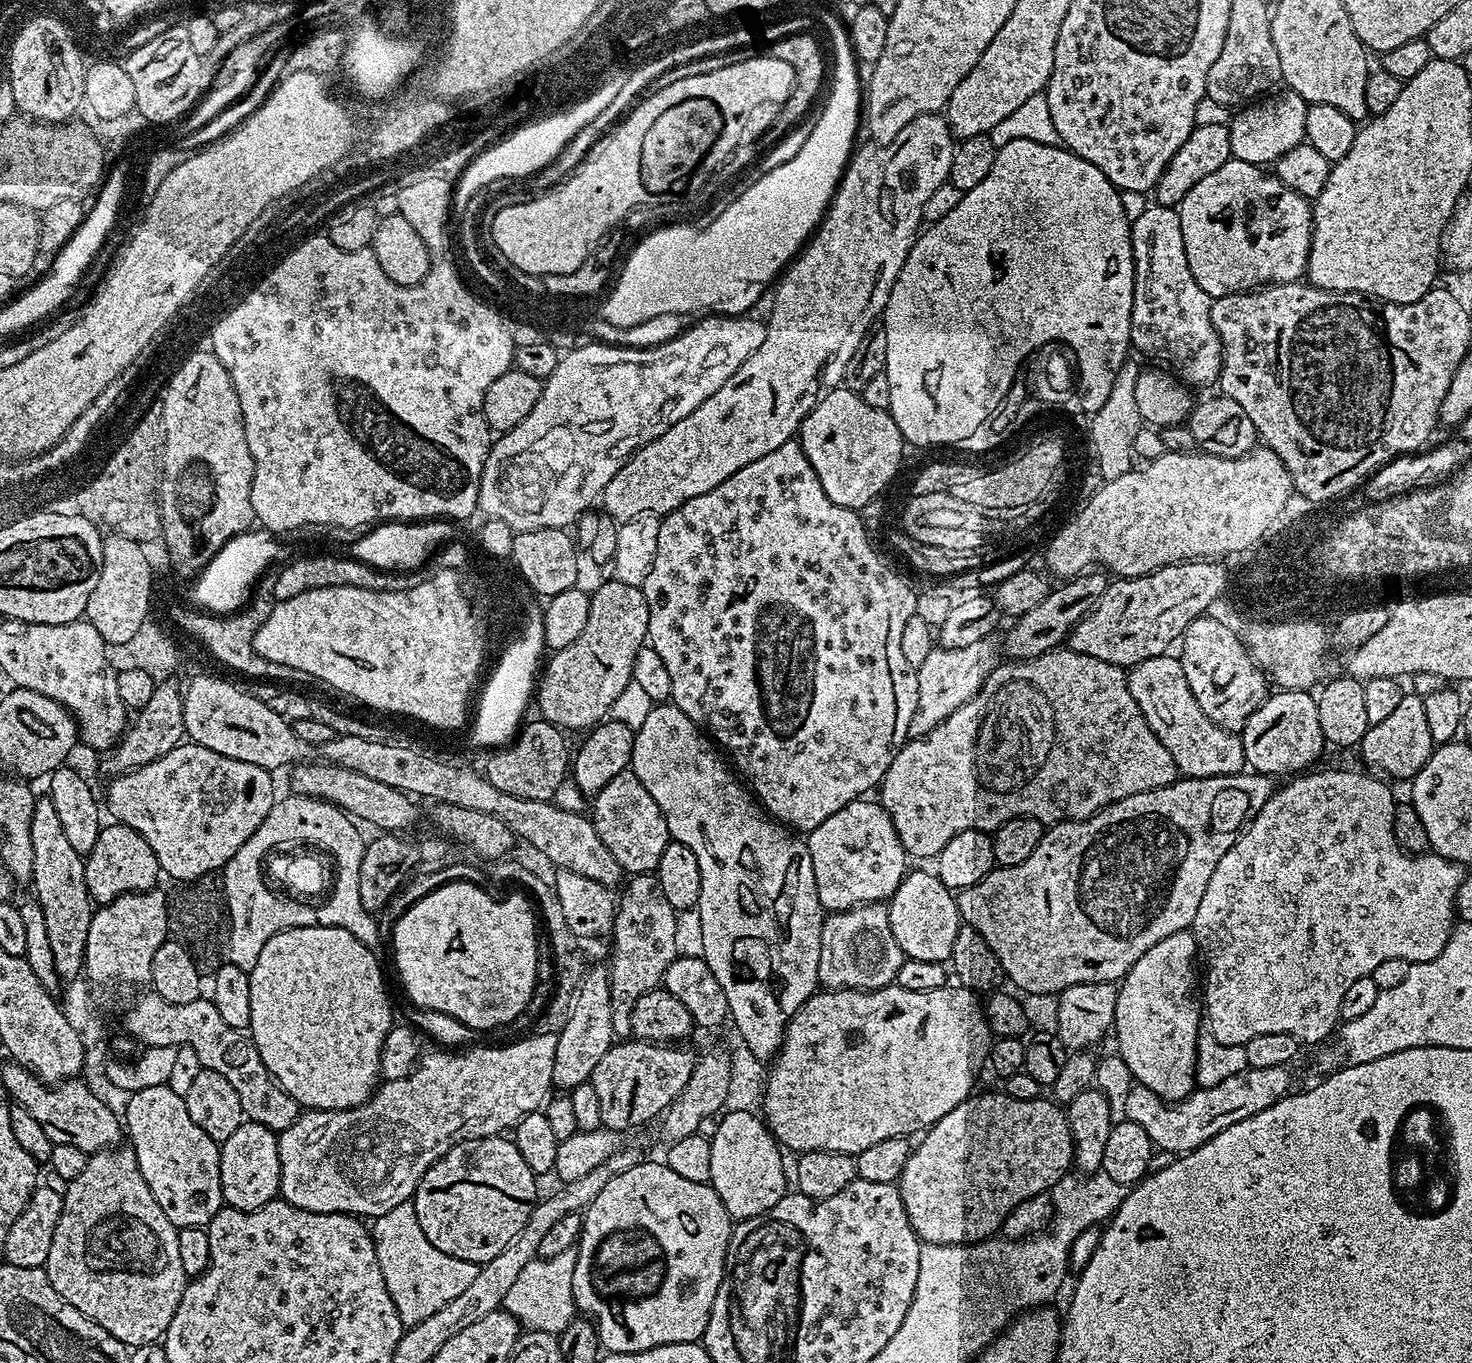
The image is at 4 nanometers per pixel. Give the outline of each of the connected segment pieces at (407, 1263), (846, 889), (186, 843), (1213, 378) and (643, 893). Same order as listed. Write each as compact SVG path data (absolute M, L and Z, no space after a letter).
M412 1200L375 1217L371 1221L370 1231L382 1278L386 1278L386 1290L390 1290L390 1298L394 1298L400 1321L406 1326L416 1324L421 1318L434 1314L434 1310L442 1310L446 1302L458 1298L458 1294L462 1294L462 1290L474 1282L480 1269L480 1265L474 1262L442 1254L442 1250L438 1250L438 1246L434 1246L430 1238L422 1234L416 1205Z
M861 798L842 806L838 814L830 814L822 826L807 833L806 843L810 850L810 862L814 866L814 882L818 890L818 902L825 913L845 912L857 908L859 904L887 902L898 890L906 873L909 871L910 857L905 852L898 838L898 830L894 830L894 822L890 814L875 799Z
M181 742L177 748L170 750L170 754L166 754L146 766L135 768L133 772L117 775L113 779L116 781L108 788L108 804L106 800L106 808L107 811L108 808L112 811L111 819L113 821L130 826L135 832L142 834L142 838L146 838L146 842L150 842L150 850L154 850L154 854L160 863L160 871L165 877L173 876L176 882L187 882L223 869L224 865L230 862L230 858L234 858L234 854L238 854L238 850L242 850L242 842L246 842L250 838L250 834L254 834L254 830L258 830L258 826L264 824L266 814L270 814L273 804L278 799L276 788L272 785L272 776L273 773L262 766L254 766L250 762L238 762L234 758L214 754L214 750L206 750L206 746L201 744Z
M1152 202L1144 207L1142 214L1138 214L1136 220L1131 221L1132 230L1132 257L1134 258L1134 266L1136 273L1134 274L1134 302L1132 303L1132 321L1130 322L1130 334L1132 335L1130 344L1133 349L1136 348L1144 356L1149 356L1149 361L1155 362L1157 365L1163 366L1174 376L1179 376L1185 384L1195 386L1195 384L1212 384L1215 385L1220 378L1220 367L1222 366L1222 346L1218 334L1212 325L1210 310L1212 309L1213 297L1206 294L1206 290L1202 290L1202 286L1198 286L1198 282L1194 282L1194 274L1190 274L1190 262L1186 262L1186 245L1182 242L1182 222L1180 214L1176 208L1167 208L1161 204Z
M633 875L623 885L623 888L624 893L621 896L619 893L618 903L615 905L612 918L612 931L610 933L612 957L606 961L610 998L612 999L612 1034L616 1038L632 1036L632 1011L634 1006L638 1006L638 998L642 998L642 994L661 987L670 962L674 962L678 955L678 949L676 949L676 919L678 919L678 913L675 908L670 906L670 902L666 902L666 894L662 894L662 886L658 886L655 875Z

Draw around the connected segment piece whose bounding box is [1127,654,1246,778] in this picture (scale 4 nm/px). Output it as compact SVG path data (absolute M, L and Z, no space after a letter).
M1165 654L1155 656L1146 662L1135 665L1127 673L1128 689L1130 694L1138 702L1146 722L1160 742L1170 750L1170 754L1176 763L1177 773L1184 778L1214 778L1215 776L1233 776L1245 771L1244 747L1239 735L1235 732L1228 732L1222 726L1202 712L1202 706L1198 706L1198 698L1190 692L1190 682L1186 682L1186 674L1182 672L1182 666L1175 655Z

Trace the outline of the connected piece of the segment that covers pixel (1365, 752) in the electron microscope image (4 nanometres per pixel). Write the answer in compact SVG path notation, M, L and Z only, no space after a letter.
M1406 694L1402 702L1398 702L1398 707L1384 721L1369 724L1358 745L1358 753L1360 752L1361 758L1369 764L1367 765L1369 769L1377 768L1372 770L1377 773L1385 772L1380 773L1385 777L1397 776L1405 782L1411 781L1422 770L1427 760L1431 758L1433 749L1430 725L1426 723L1424 697L1415 694Z

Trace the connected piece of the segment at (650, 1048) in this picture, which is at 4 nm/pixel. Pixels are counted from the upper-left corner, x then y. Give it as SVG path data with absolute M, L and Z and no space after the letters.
M635 1038L627 1042L613 1043L612 1049L602 1054L602 1062L594 1066L591 1083L598 1094L598 1106L602 1106L602 1125L624 1134L627 1128L640 1128L652 1119L663 1117L665 1110L684 1092L690 1082L690 1074L696 1069L697 1053L692 1053L688 1046L665 1046L653 1044Z

